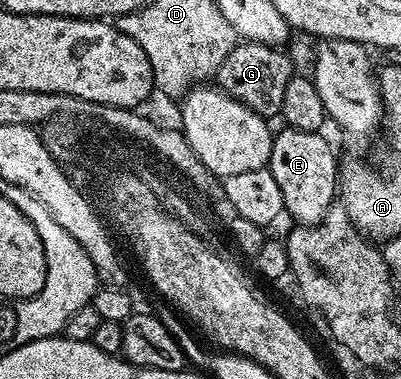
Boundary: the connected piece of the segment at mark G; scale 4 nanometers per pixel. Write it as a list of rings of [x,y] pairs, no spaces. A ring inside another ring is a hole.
[[[236,42],[229,57],[221,61],[221,69],[217,69],[214,82],[220,91],[241,101],[246,107],[253,109],[253,113],[268,121],[274,120],[273,117],[280,114],[285,89],[293,76],[291,59],[285,52],[286,50],[260,43]]]

